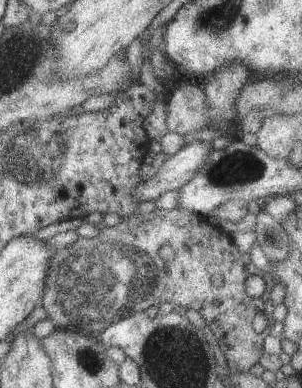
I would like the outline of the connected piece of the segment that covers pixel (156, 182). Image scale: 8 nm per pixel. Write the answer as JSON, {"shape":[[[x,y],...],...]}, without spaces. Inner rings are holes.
{"shape":[[[193,140],[185,144],[176,154],[168,156],[154,176],[140,181],[134,188],[137,201],[157,199],[166,191],[178,190],[187,183],[194,173],[204,164],[206,157],[213,151],[210,142]]]}

